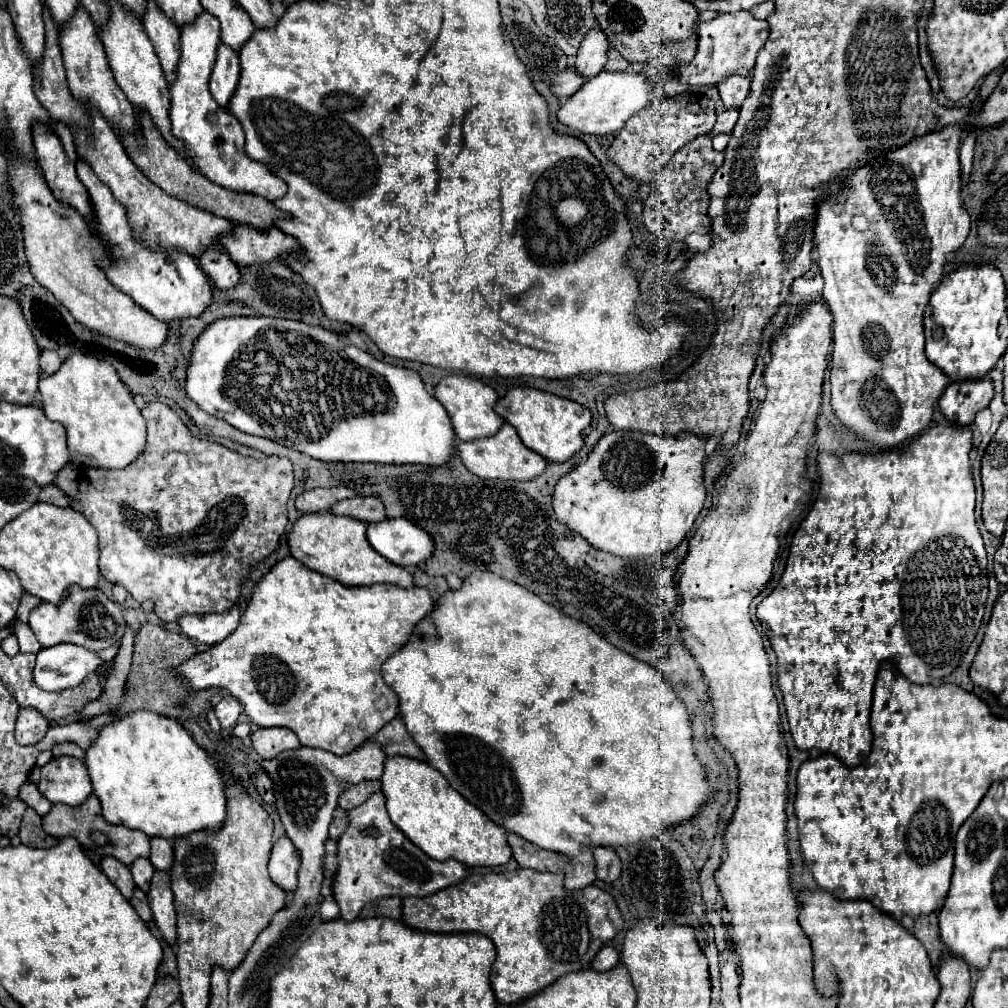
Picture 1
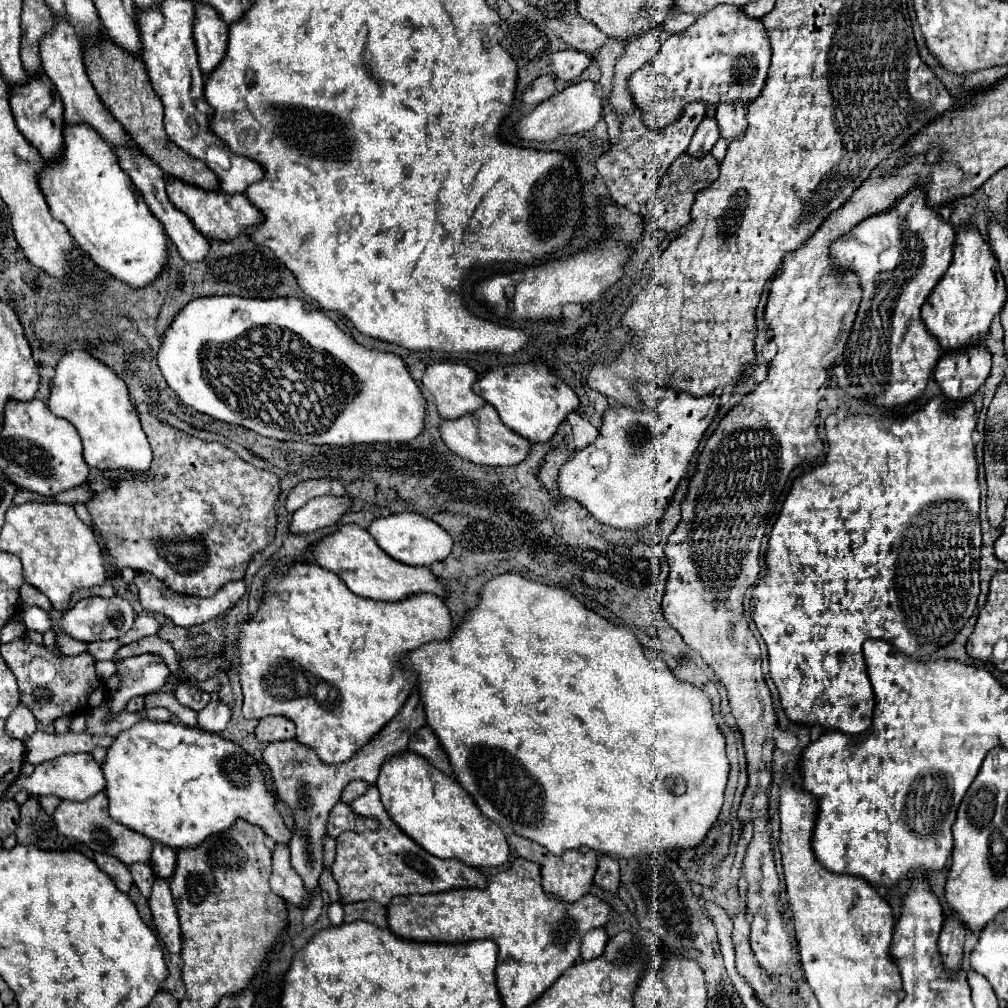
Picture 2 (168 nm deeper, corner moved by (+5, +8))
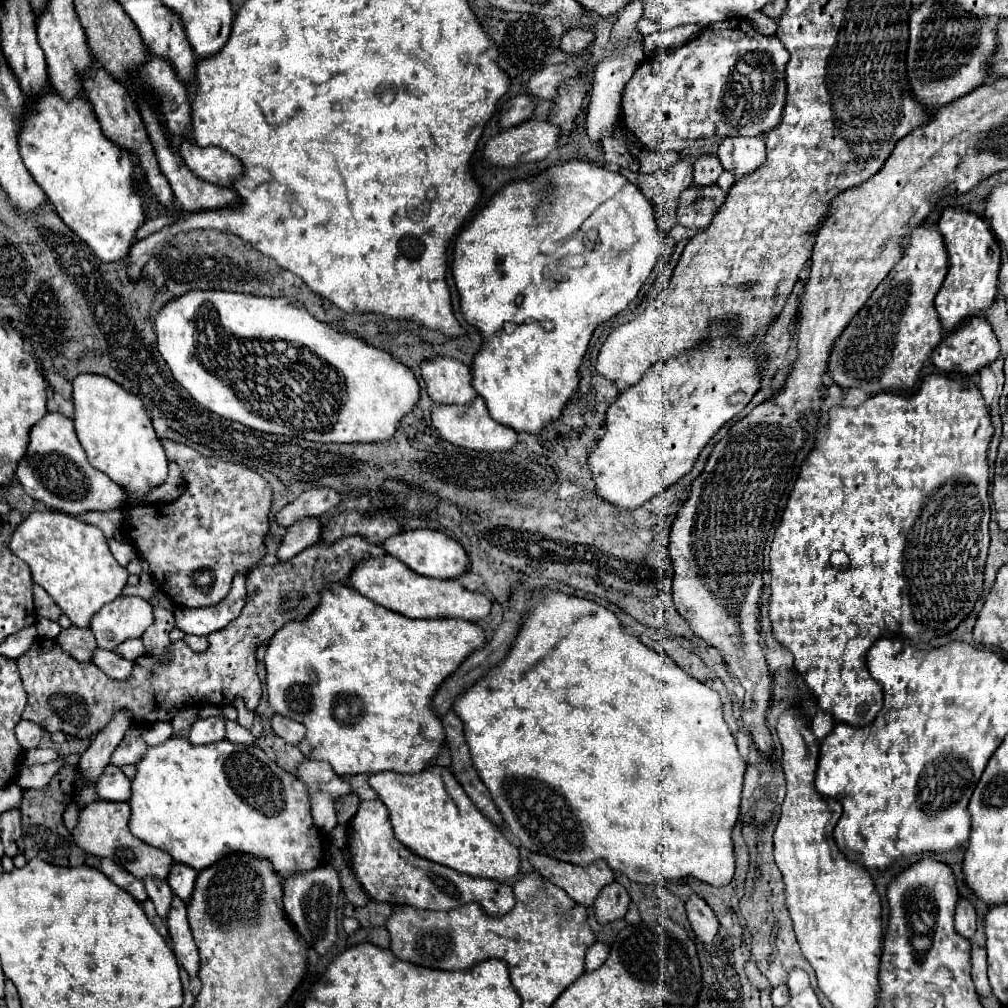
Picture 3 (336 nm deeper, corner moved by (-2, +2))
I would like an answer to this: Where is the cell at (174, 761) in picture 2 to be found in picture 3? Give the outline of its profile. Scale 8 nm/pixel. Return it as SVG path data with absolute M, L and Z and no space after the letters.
M169 738L167 742L159 744L159 746L151 746L145 754L145 758L137 764L137 776L133 778L133 794L129 800L131 806L131 820L129 820L129 828L131 832L141 838L143 842L147 842L149 846L155 846L159 850L165 850L167 854L173 856L175 862L191 866L193 870L205 870L207 866L211 866L213 862L221 860L223 856L229 854L251 854L253 858L259 860L267 860L273 870L287 878L291 874L305 874L311 872L315 868L319 868L321 864L325 864L325 838L323 832L315 826L313 816L311 816L311 804L309 804L309 788L305 786L305 782L301 782L297 776L293 776L291 772L283 770L277 762L269 760L269 756L259 748L259 746L249 746L249 744L233 744L229 740L221 740L221 742L213 742L213 744L205 744L205 746L191 746L185 738Z

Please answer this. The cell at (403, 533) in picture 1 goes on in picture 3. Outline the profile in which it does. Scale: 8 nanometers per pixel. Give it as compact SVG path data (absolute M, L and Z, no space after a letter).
M409 530L409 532L389 538L383 544L383 548L387 550L387 554L393 554L405 566L409 566L413 572L417 572L421 576L449 580L449 578L459 578L463 572L469 570L469 558L467 558L467 552L463 550L463 546L457 540L453 540L447 534L437 532L437 530Z

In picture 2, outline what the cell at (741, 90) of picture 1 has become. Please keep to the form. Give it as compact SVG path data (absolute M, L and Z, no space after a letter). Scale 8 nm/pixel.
M740 102L736 104L718 104L716 108L716 120L722 132L724 140L734 140L742 136L746 128L746 118L744 118L744 106Z

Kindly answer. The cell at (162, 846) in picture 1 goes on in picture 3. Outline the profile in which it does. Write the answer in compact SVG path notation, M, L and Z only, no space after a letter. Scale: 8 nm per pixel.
M173 864L173 870L167 878L171 890L183 900L183 902L189 902L191 900L191 894L193 894L193 888L195 888L195 878L197 878L197 872L185 864Z

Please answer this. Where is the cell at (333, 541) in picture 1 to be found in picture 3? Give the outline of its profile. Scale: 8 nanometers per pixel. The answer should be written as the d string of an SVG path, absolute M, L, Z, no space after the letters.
M393 556L373 558L363 562L357 570L353 570L351 586L357 588L365 598L399 612L409 618L461 618L461 620L483 620L491 612L491 600L481 592L471 592L459 584L459 580L435 580L427 576L419 576L401 564Z

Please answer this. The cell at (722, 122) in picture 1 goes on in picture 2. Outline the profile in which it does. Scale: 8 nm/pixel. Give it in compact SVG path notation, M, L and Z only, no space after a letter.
M706 116L700 126L696 128L694 136L692 136L692 142L688 146L688 152L692 156L704 156L706 152L712 150L712 146L716 144L716 140L720 138L720 132L718 132L718 122L714 116Z

